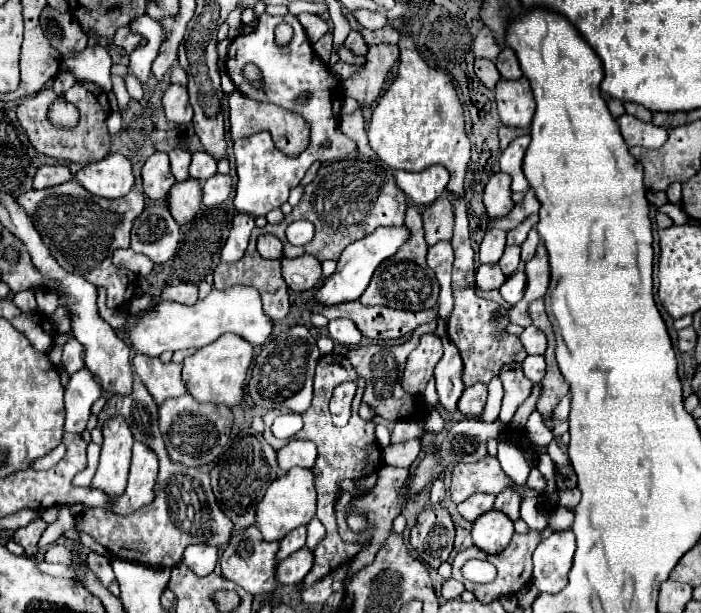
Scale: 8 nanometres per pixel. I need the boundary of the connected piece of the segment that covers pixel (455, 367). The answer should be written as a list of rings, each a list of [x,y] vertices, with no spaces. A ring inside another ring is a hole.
[[[443,336],[443,348],[445,354],[439,360],[439,364],[435,366],[435,384],[437,384],[437,394],[439,394],[439,404],[449,410],[455,412],[457,410],[457,400],[463,394],[463,360],[459,356],[457,346],[449,340],[449,336]]]

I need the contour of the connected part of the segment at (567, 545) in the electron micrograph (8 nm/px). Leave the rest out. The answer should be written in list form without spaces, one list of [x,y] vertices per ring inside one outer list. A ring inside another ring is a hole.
[[[571,530],[555,532],[533,552],[533,584],[539,592],[561,592],[573,564],[575,536]]]

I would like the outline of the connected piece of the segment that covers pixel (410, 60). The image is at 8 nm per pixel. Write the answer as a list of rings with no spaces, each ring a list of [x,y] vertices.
[[[403,34],[399,48],[399,74],[373,108],[367,128],[369,144],[377,156],[393,170],[420,172],[434,164],[443,164],[450,173],[446,190],[463,196],[463,178],[471,144],[465,134],[463,106],[457,98],[455,86],[447,74],[429,68],[421,60],[409,34]]]

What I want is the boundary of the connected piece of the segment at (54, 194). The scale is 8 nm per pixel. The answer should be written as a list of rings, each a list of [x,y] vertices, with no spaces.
[[[69,180],[55,188],[27,190],[17,196],[19,206],[31,216],[33,226],[41,234],[51,254],[57,258],[59,266],[67,272],[79,272],[85,280],[107,290],[107,306],[117,308],[131,300],[137,290],[137,276],[129,270],[117,268],[111,262],[111,254],[117,248],[129,248],[129,232],[133,220],[145,208],[145,196],[135,186],[131,192],[117,200],[97,198],[79,186],[77,180]]]

